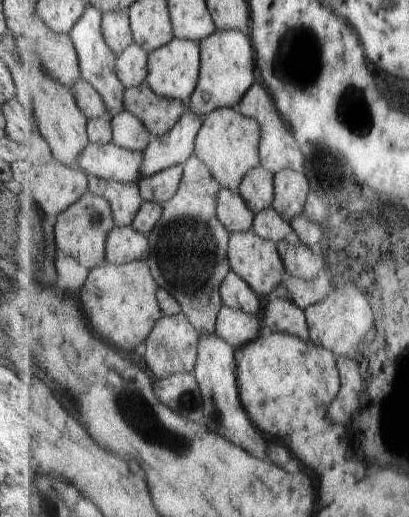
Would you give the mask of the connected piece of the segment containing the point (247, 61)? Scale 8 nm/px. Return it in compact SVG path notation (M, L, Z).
M218 30L213 36L203 42L203 72L199 79L199 87L191 97L189 103L190 111L201 116L223 107L236 107L251 91L254 84L261 80L260 65L257 59L257 47L252 38L252 34L247 34L242 30Z

